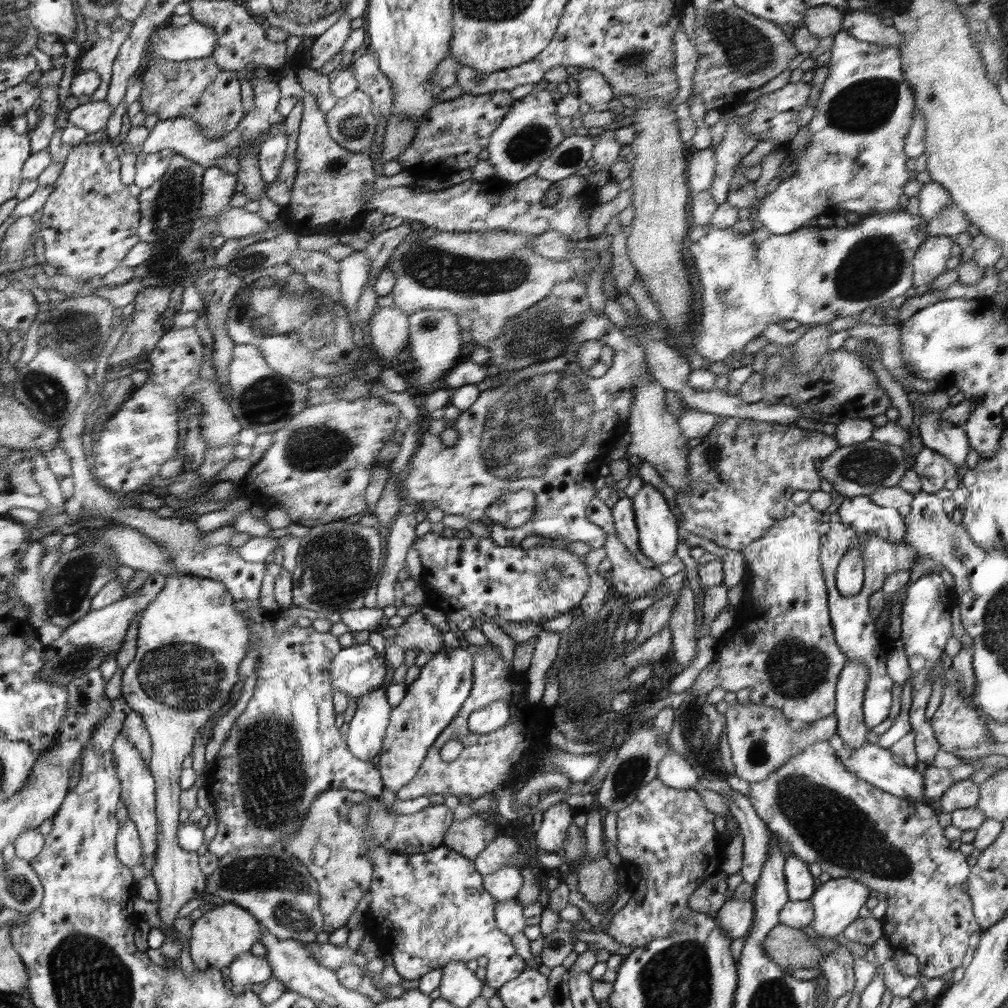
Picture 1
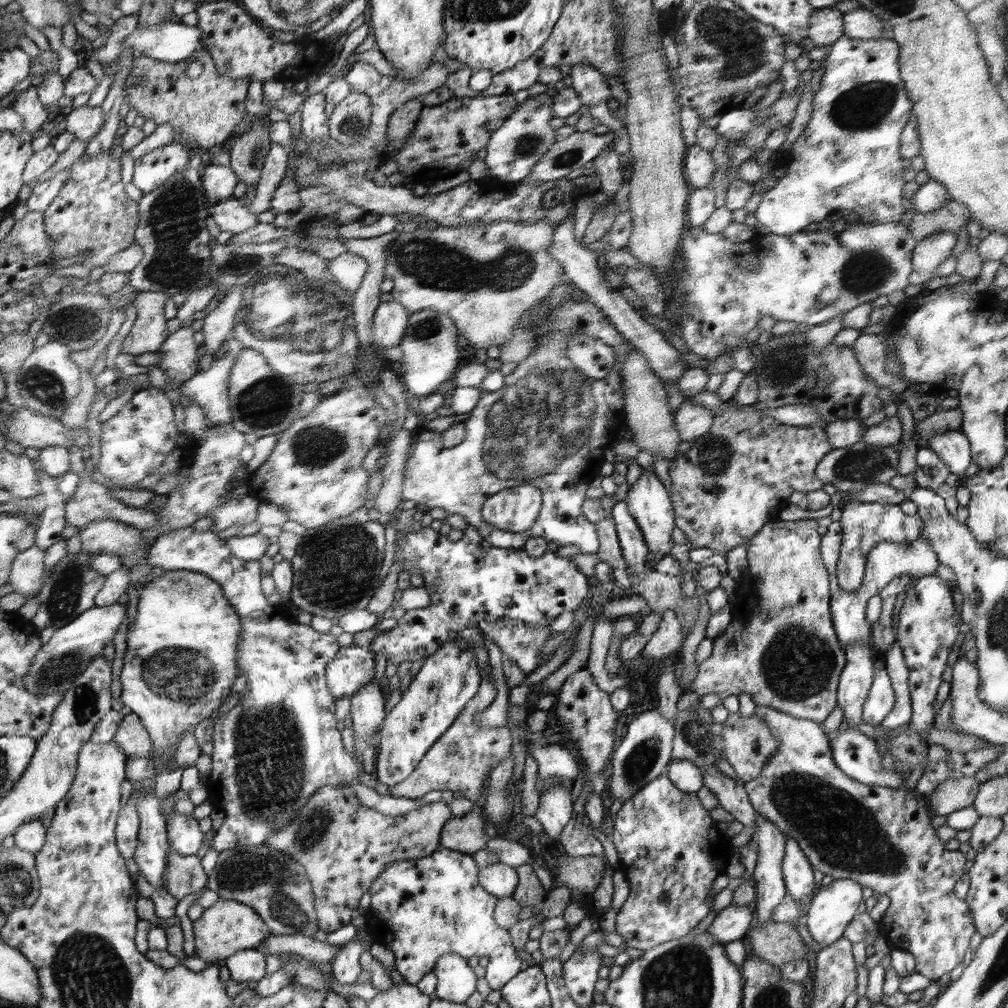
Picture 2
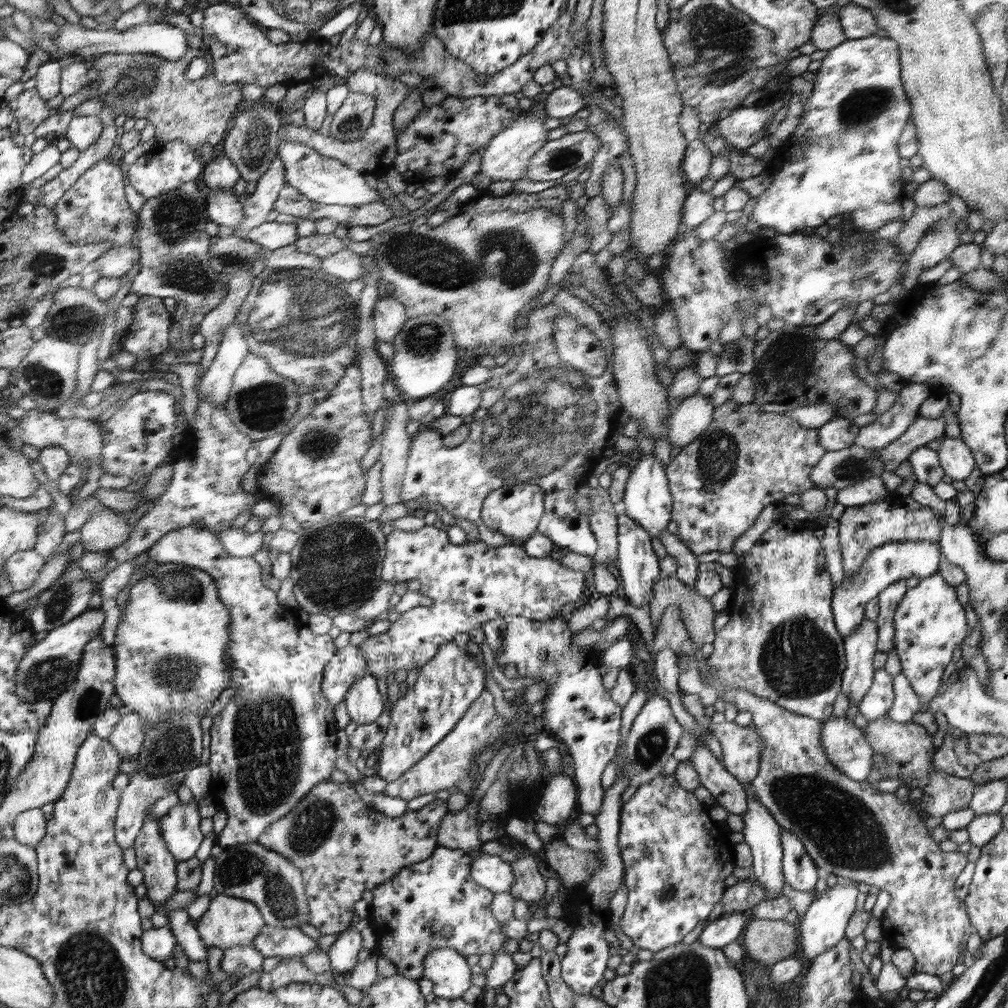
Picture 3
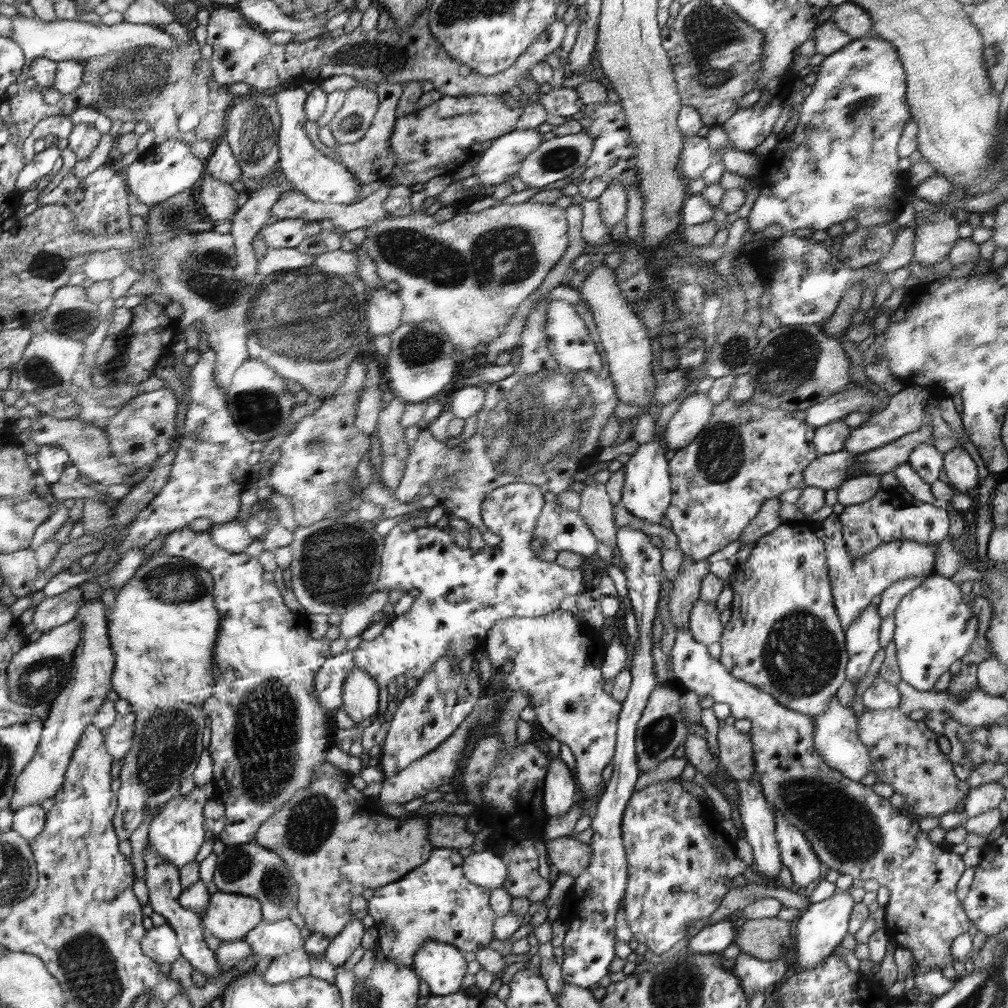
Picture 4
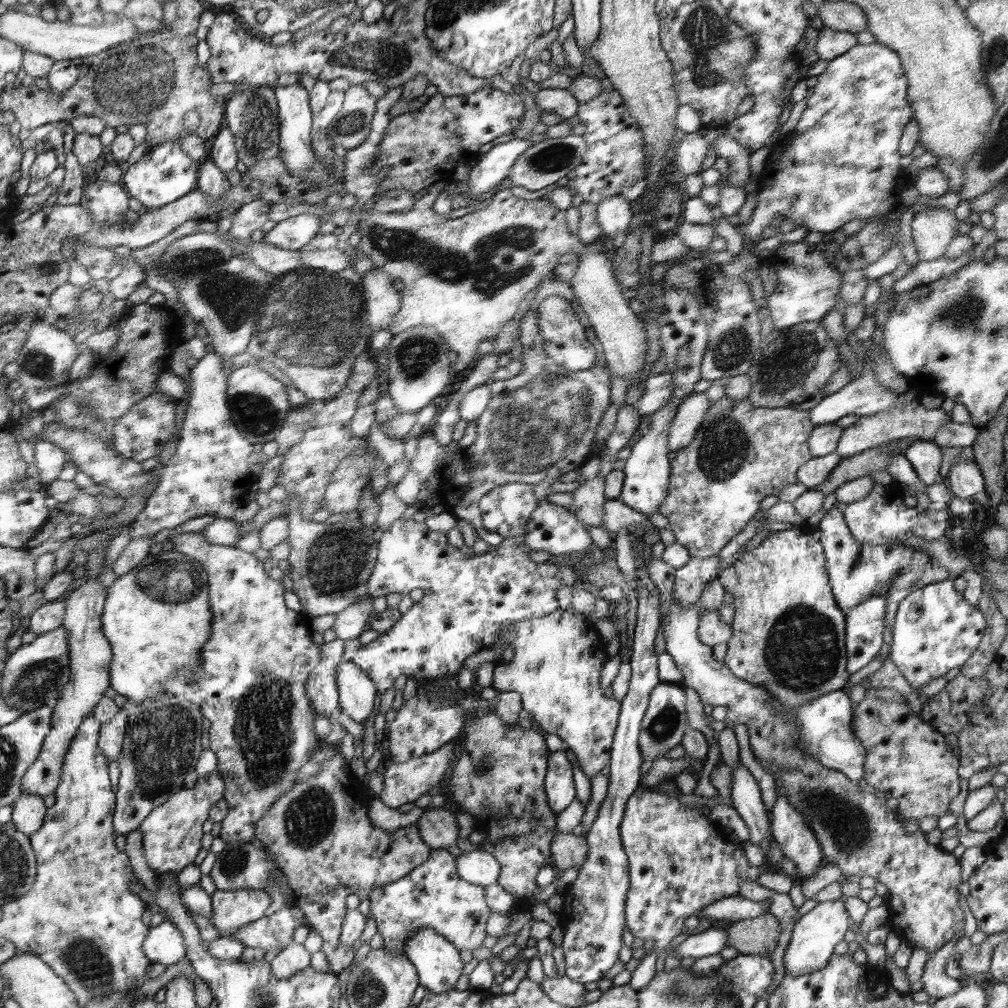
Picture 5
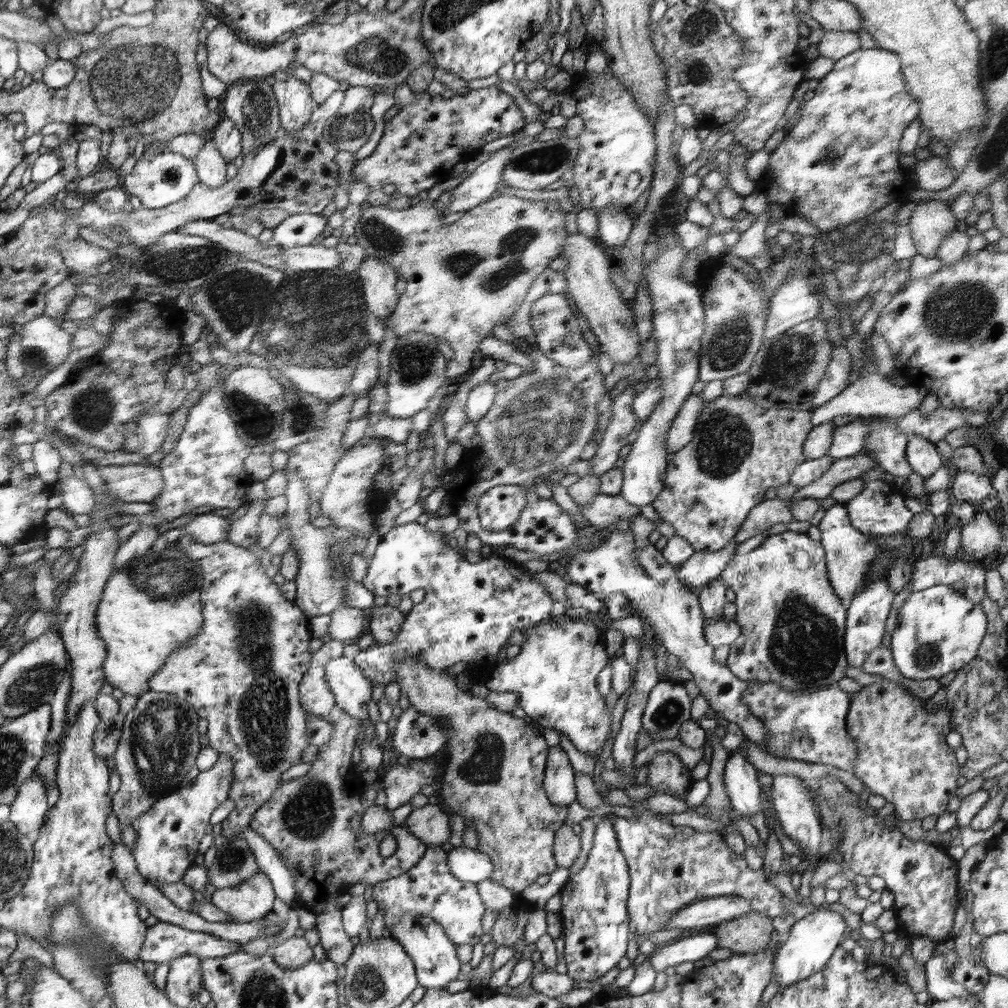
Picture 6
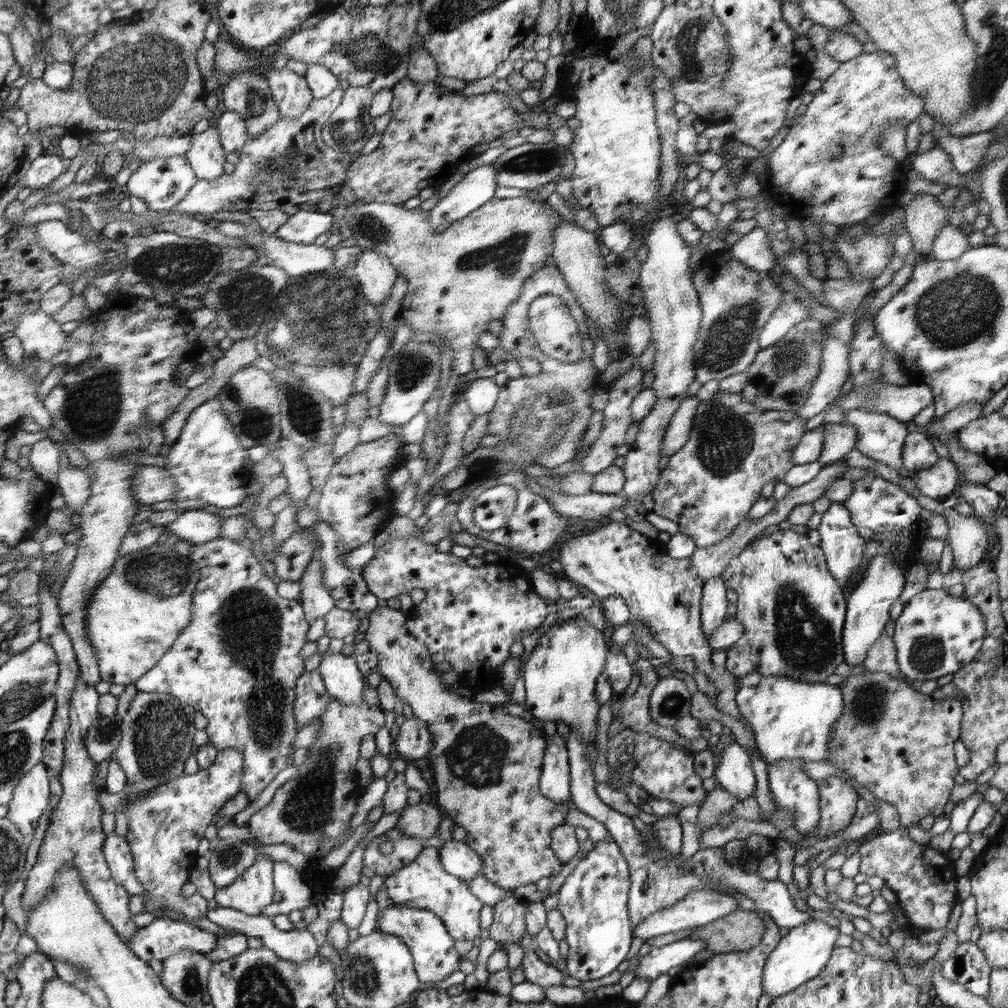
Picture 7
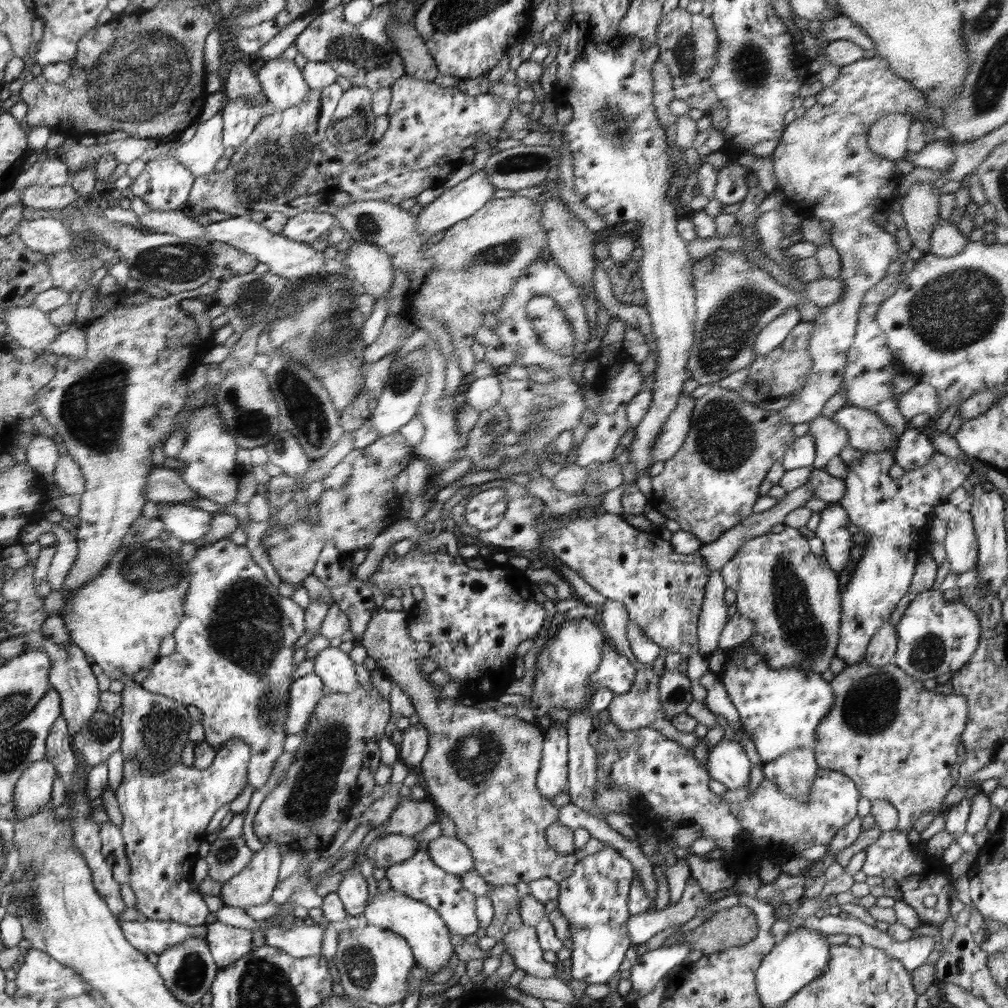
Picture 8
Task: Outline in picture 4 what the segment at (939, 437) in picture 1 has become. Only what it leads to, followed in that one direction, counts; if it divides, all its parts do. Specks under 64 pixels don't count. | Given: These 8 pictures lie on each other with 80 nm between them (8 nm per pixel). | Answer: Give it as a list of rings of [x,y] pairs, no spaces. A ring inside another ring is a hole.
[[[958,445],[944,453],[943,468],[949,485],[956,493],[969,494],[973,488],[979,488],[976,462],[962,446]]]

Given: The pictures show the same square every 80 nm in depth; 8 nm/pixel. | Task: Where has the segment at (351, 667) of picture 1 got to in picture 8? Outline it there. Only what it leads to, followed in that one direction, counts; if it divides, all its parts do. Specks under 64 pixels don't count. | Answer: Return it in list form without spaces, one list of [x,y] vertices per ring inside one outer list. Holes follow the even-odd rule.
[[[313,672],[295,680],[290,690],[288,722],[285,727],[290,734],[298,734],[305,730],[325,692],[321,678]]]

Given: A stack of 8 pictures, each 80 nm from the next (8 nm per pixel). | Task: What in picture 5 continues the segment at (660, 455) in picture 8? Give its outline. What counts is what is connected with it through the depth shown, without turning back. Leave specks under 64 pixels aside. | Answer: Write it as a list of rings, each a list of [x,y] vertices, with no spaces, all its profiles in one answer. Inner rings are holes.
[[[694,392],[678,406],[668,434],[670,451],[679,451],[694,441],[710,406],[706,394]]]

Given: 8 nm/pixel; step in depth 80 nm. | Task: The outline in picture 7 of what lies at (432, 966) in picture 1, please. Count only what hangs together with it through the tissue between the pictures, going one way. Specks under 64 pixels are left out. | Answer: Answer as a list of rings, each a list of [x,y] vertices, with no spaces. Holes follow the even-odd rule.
[[[436,842],[427,843],[426,848],[414,863],[386,877],[381,888],[386,890],[388,898],[396,905],[406,905],[406,907],[434,913],[438,919],[442,920],[454,940],[474,940],[480,936],[479,915],[483,903],[470,892],[468,883],[444,870],[438,856]]]

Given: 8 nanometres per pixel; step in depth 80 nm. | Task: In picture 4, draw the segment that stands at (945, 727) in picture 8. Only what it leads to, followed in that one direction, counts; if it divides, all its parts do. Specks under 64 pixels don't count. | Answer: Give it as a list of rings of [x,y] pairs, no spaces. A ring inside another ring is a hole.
[[[865,708],[860,719],[857,719],[858,736],[869,748],[871,765],[869,770],[876,772],[876,782],[887,782],[895,792],[904,796],[905,803],[901,810],[916,817],[940,817],[948,812],[956,811],[956,806],[966,800],[971,786],[967,781],[959,779],[954,773],[949,758],[938,747],[938,733],[930,730],[924,721],[916,721],[900,712],[899,708],[886,710],[870,710]]]

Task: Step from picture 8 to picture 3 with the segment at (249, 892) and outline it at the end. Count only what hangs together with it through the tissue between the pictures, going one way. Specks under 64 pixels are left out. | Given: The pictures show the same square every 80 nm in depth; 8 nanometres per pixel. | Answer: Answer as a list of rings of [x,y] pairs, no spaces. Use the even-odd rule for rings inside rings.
[[[217,894],[215,898],[211,899],[210,908],[197,922],[197,931],[205,947],[209,949],[211,946],[216,946],[223,951],[235,946],[252,945],[265,927],[266,923],[258,906],[224,894]]]

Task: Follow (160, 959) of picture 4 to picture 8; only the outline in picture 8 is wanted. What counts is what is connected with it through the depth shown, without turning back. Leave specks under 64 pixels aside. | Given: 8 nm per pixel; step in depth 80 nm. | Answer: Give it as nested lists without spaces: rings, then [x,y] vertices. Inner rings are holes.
[[[144,920],[138,922],[121,922],[125,936],[134,948],[148,954],[160,955],[175,944],[184,942],[187,938],[197,934],[205,938],[207,928],[202,926],[188,926],[172,921]]]

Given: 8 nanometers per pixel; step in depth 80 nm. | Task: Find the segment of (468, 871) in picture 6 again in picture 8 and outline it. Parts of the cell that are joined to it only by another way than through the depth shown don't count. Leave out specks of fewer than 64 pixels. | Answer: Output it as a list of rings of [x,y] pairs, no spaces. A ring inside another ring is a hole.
[[[441,836],[422,846],[433,858],[434,864],[442,870],[462,877],[468,871],[474,870],[474,860],[470,850],[458,838]]]

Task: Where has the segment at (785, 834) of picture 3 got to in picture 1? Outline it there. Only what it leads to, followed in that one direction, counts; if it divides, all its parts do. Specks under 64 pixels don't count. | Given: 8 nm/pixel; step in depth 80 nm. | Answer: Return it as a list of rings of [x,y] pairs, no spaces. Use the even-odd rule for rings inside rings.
[[[792,855],[785,859],[784,878],[789,901],[810,901],[818,888],[818,880],[809,872],[808,864]]]

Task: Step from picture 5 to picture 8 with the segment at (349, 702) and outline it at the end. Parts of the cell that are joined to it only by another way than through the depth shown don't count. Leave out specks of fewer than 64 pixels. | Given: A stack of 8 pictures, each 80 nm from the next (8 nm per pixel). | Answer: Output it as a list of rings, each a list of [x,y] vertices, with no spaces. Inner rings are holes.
[[[329,646],[320,651],[313,661],[313,673],[321,678],[325,694],[350,694],[359,685],[354,662],[346,652]]]

